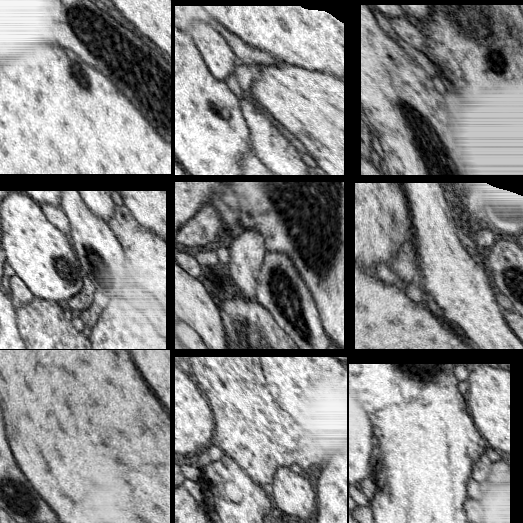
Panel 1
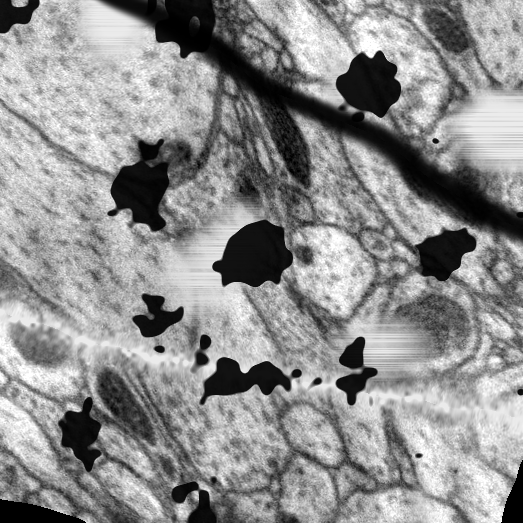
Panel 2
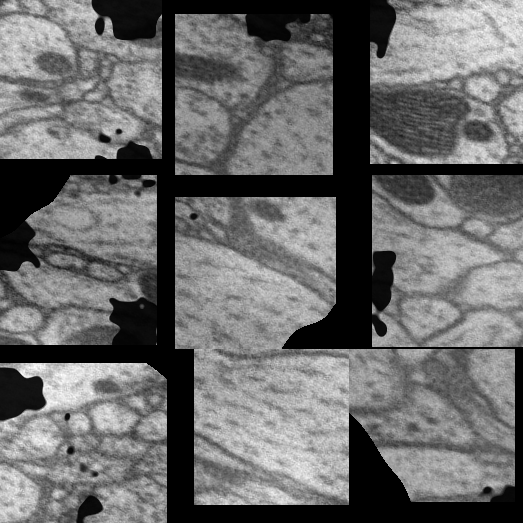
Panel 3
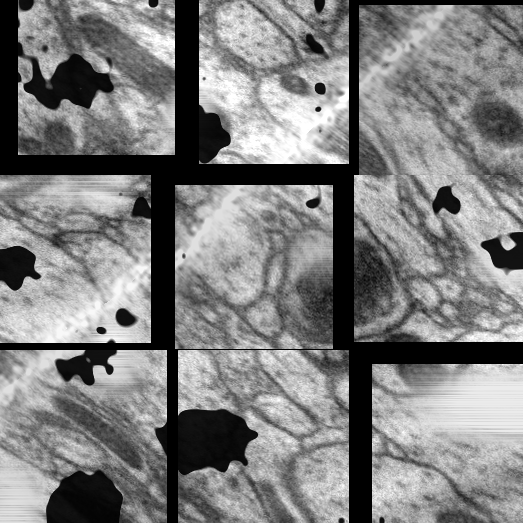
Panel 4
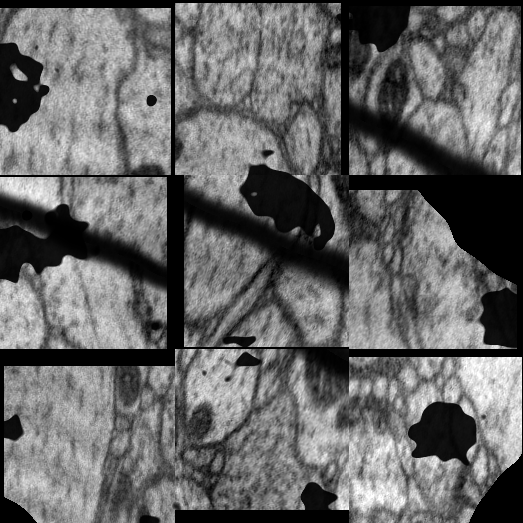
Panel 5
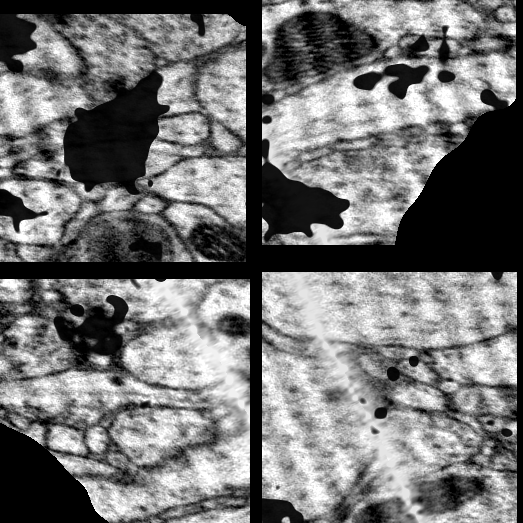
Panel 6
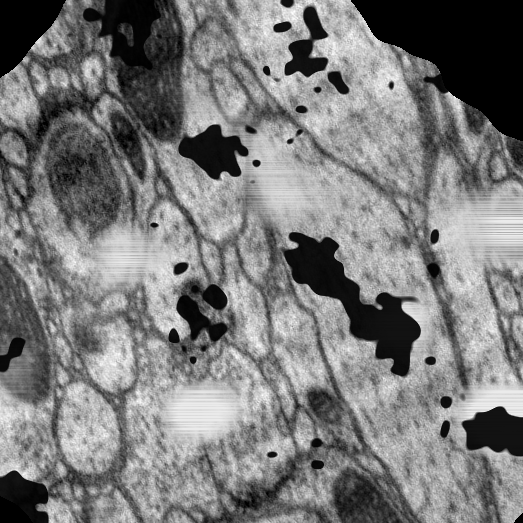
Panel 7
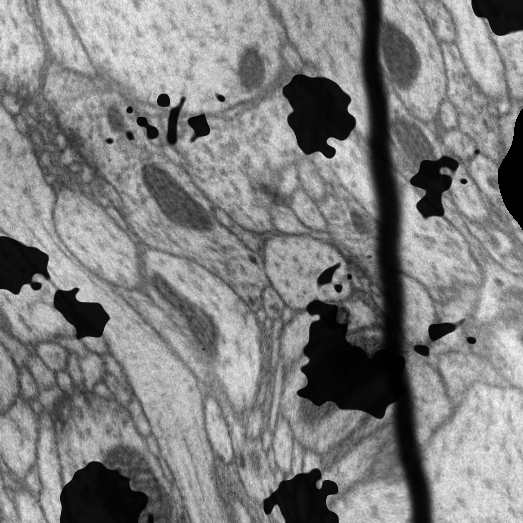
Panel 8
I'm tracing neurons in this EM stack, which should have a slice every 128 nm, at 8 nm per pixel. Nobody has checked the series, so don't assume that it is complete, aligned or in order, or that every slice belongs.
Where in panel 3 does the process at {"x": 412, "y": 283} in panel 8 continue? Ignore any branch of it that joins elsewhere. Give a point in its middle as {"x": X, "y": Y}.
{"x": 423, "y": 317}

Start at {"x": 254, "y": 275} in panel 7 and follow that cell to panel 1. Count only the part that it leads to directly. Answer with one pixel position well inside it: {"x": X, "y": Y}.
{"x": 280, "y": 154}

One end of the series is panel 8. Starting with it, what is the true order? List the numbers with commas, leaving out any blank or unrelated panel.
8, 2, 4, 6, 3, 5, 1, 7

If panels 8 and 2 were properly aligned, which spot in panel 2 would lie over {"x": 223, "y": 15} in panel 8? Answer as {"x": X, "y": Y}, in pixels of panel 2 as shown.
{"x": 103, "y": 129}

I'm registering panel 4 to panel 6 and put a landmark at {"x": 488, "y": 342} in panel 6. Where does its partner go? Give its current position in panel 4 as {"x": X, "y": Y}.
{"x": 97, "y": 275}

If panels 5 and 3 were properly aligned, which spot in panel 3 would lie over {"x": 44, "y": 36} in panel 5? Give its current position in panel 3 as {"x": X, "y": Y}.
{"x": 199, "y": 395}

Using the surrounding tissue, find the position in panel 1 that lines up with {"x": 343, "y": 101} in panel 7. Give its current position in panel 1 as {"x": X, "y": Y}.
{"x": 302, "y": 20}

